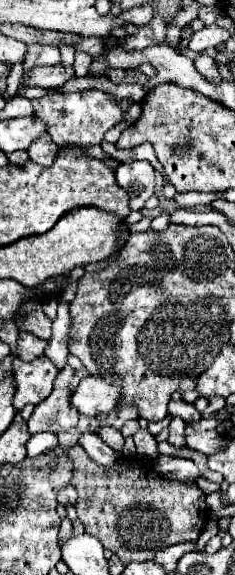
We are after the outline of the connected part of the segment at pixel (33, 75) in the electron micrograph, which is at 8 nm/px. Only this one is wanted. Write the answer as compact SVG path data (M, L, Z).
M48 65L48 67L34 67L32 71L24 73L24 83L28 87L56 87L66 83L68 79L74 77L74 67L72 65Z

